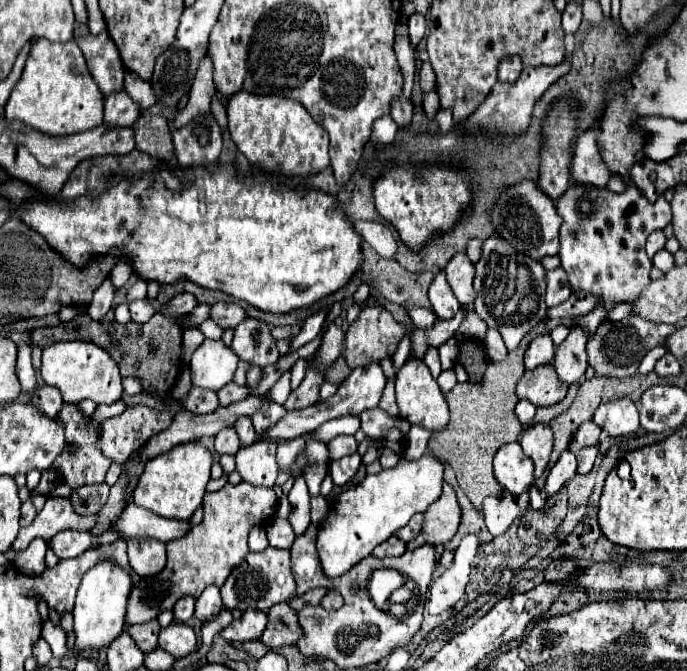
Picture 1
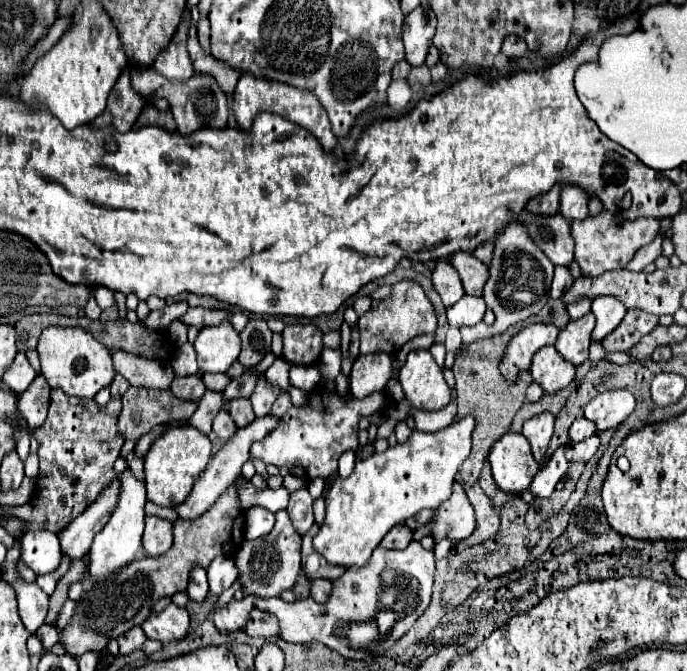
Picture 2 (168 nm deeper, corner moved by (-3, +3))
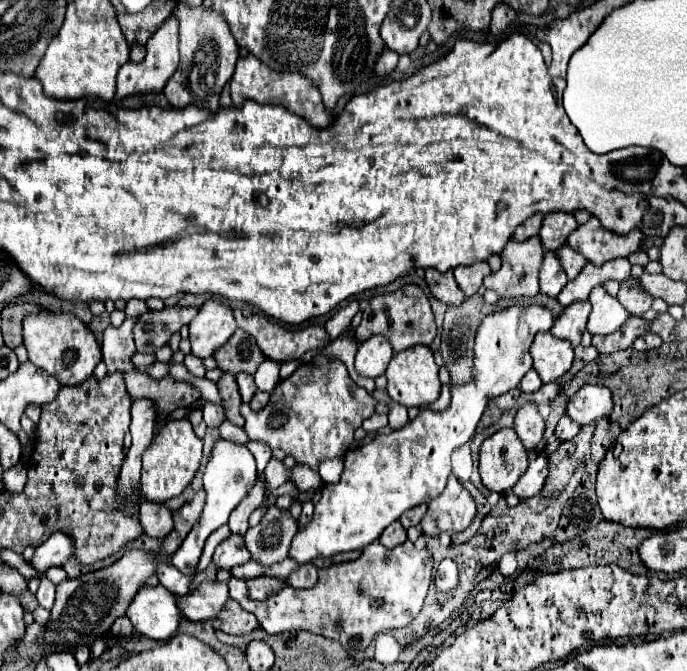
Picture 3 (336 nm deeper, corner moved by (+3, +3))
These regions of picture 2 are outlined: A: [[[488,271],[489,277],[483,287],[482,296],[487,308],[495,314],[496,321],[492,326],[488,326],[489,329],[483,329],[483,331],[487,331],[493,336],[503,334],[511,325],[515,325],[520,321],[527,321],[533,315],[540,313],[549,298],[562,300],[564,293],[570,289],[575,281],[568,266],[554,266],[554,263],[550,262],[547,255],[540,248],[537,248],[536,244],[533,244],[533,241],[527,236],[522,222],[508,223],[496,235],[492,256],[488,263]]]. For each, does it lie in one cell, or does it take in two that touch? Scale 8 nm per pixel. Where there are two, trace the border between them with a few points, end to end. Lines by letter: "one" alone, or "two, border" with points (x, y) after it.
A: two, border (554, 266), (552, 279), (549, 284), (550, 297)

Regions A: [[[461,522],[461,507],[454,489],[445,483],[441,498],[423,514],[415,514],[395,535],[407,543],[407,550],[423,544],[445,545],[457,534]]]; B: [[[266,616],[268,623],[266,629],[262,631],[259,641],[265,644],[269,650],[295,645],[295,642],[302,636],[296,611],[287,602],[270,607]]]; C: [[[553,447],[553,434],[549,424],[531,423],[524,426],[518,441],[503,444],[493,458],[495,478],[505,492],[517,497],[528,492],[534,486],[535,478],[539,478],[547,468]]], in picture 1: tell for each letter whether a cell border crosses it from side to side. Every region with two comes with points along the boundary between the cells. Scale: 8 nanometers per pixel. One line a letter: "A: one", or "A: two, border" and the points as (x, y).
A: two, border (424, 515), (420, 532), (412, 540), (406, 542)
B: one
C: two, border (518, 440), (521, 450), (532, 463), (535, 477)

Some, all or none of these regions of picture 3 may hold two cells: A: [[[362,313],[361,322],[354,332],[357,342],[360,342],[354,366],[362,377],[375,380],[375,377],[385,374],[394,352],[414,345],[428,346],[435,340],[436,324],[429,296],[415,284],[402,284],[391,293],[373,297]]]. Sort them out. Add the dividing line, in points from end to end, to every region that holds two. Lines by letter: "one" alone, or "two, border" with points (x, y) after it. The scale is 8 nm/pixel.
A: two, border (360, 342), (372, 334), (383, 334), (394, 351)

